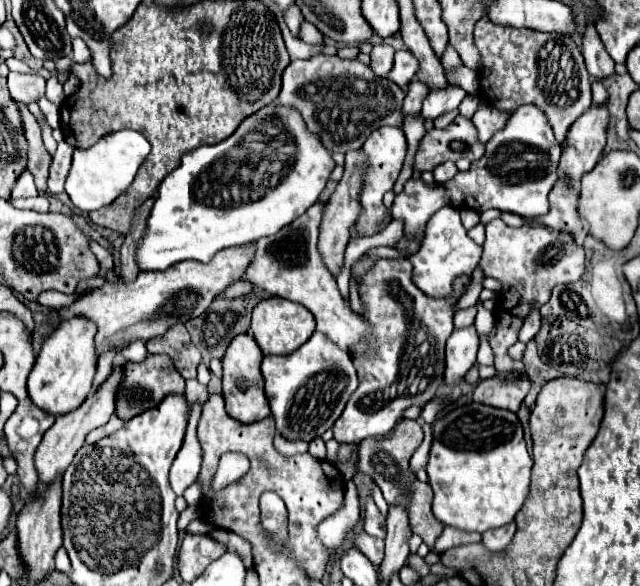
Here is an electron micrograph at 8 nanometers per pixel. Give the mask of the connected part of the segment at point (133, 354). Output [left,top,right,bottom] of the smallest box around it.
[121,341,149,361]

